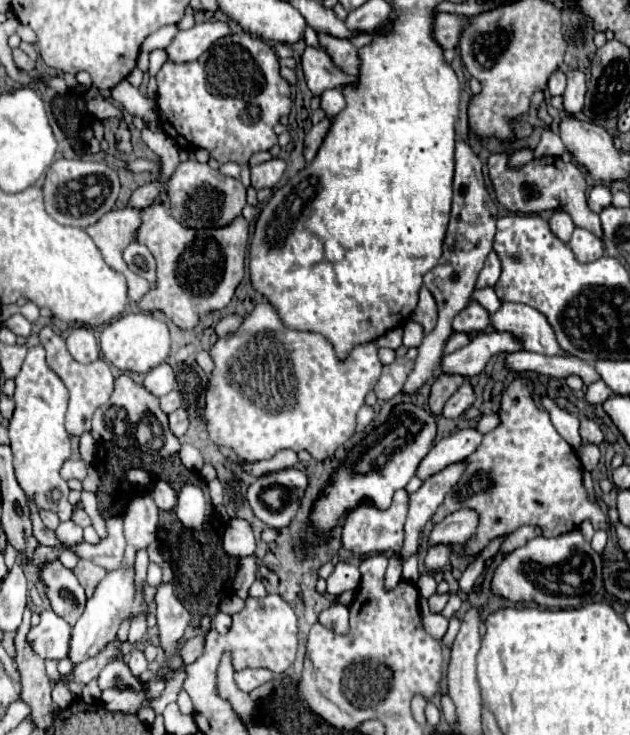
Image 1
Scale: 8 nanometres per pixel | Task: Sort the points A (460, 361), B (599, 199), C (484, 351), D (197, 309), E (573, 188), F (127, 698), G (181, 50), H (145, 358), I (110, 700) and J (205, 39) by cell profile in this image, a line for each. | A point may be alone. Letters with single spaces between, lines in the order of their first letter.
A C
B
D
E
F I
G J
H

